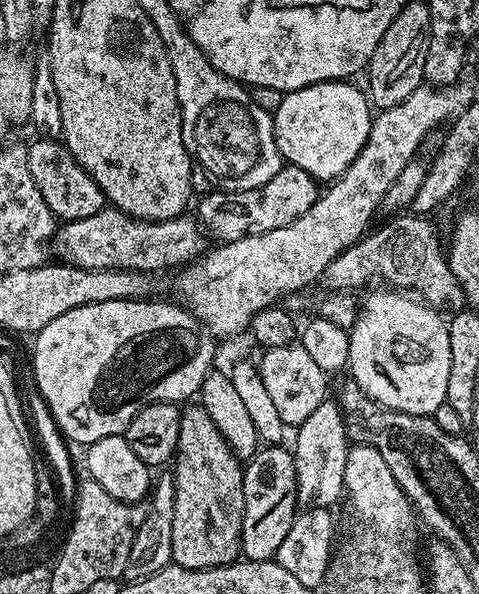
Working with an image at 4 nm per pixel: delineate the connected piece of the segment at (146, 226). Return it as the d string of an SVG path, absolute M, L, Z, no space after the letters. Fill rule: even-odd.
M106 206L99 214L91 214L91 218L62 223L55 237L55 252L64 263L91 271L121 268L157 274L163 268L180 269L198 259L207 248L198 221L187 217L182 214L174 220L140 220Z

